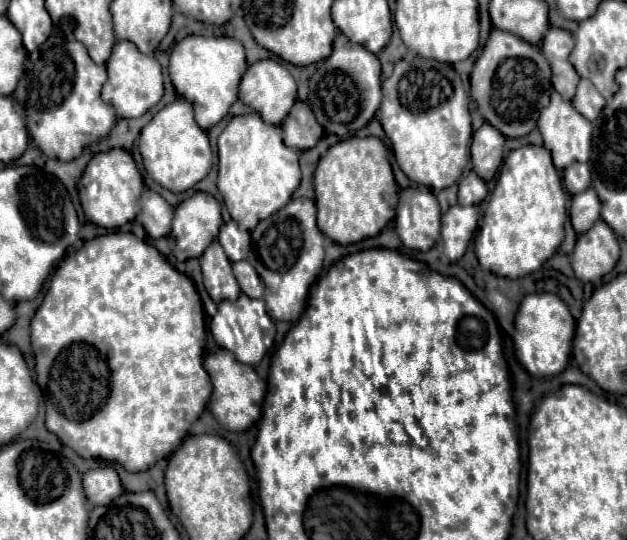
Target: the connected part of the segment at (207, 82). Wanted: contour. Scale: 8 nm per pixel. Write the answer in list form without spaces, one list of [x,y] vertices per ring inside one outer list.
[[[188,35],[170,53],[170,79],[180,97],[194,105],[196,123],[206,131],[224,119],[230,105],[238,99],[238,85],[246,71],[244,45],[232,37]]]

